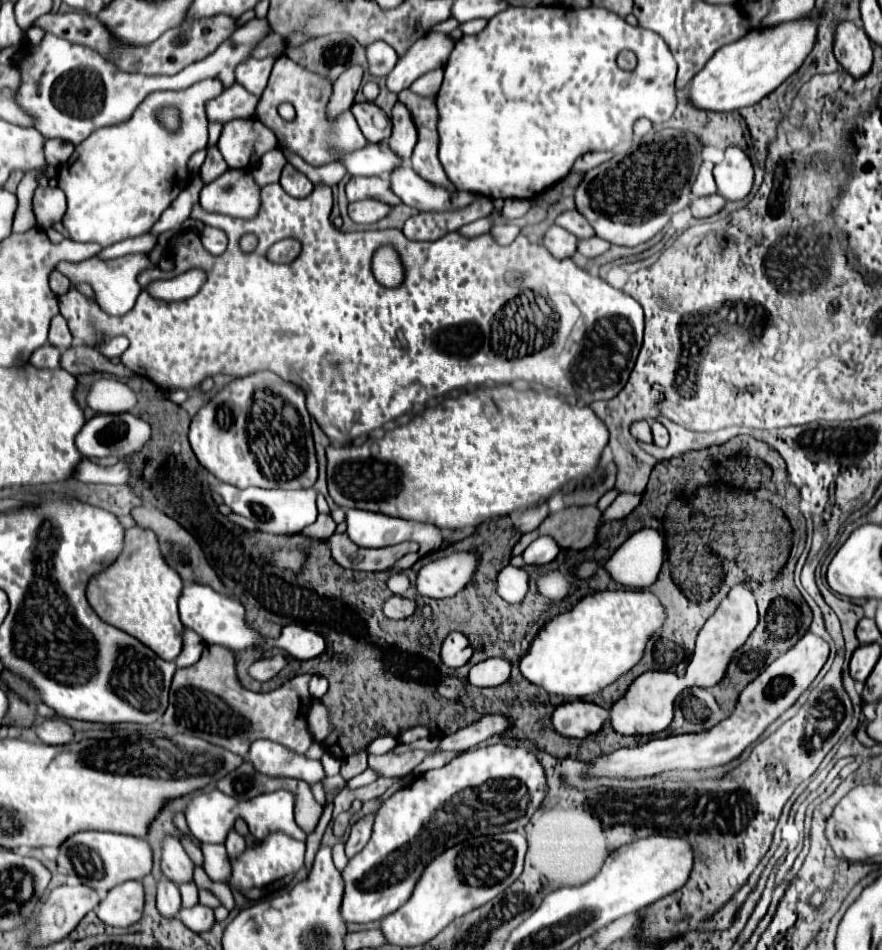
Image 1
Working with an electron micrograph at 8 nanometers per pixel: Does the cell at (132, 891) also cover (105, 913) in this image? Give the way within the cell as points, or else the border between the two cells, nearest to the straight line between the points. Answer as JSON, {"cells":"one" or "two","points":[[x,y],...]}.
{"cells":"one","points":[[115,897]]}

